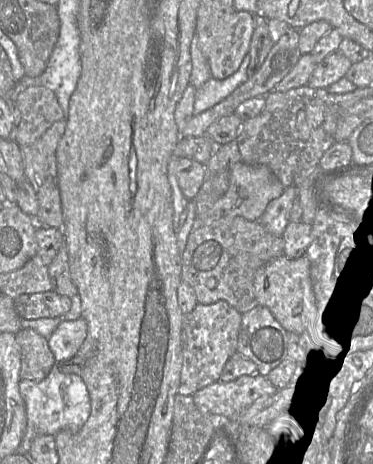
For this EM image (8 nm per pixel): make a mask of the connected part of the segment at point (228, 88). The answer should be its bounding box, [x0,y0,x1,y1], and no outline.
[193,52,250,115]

